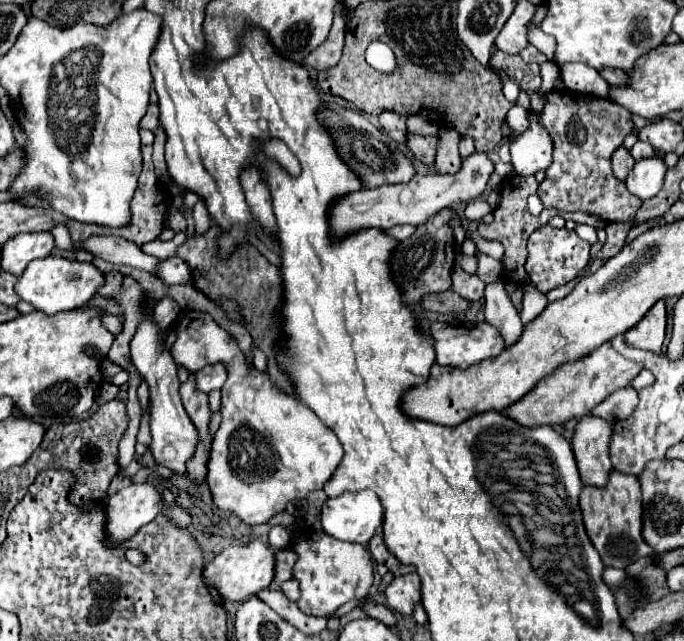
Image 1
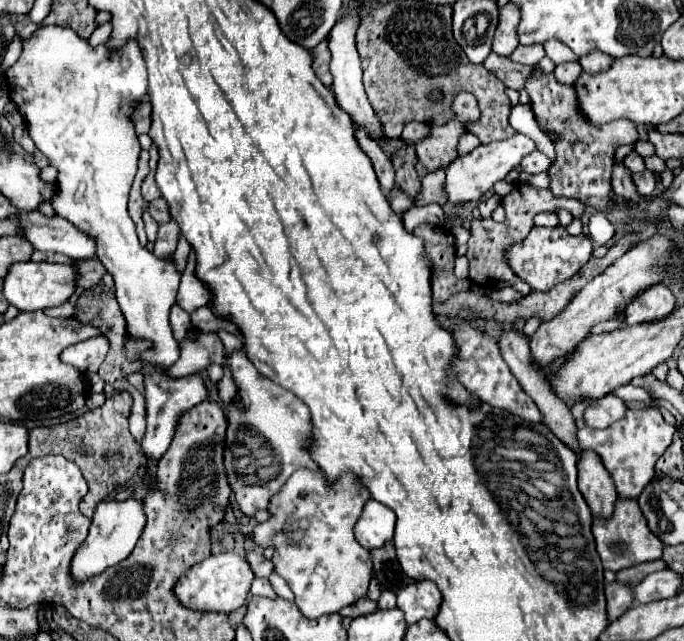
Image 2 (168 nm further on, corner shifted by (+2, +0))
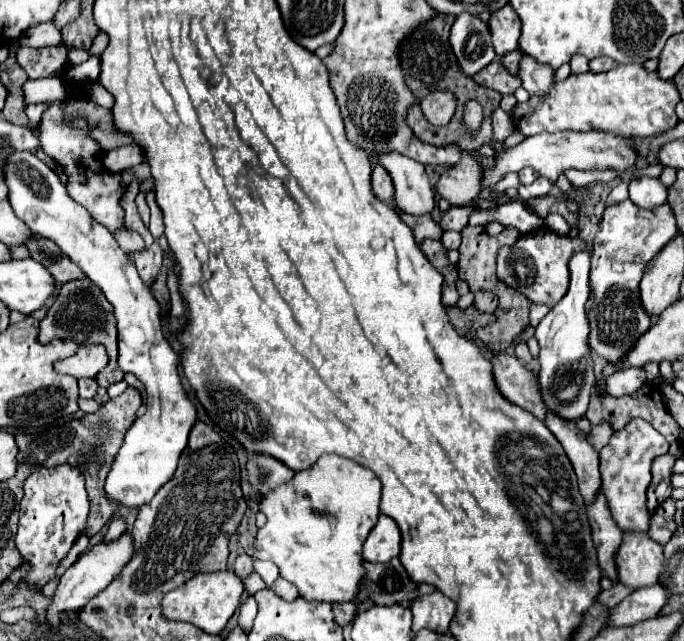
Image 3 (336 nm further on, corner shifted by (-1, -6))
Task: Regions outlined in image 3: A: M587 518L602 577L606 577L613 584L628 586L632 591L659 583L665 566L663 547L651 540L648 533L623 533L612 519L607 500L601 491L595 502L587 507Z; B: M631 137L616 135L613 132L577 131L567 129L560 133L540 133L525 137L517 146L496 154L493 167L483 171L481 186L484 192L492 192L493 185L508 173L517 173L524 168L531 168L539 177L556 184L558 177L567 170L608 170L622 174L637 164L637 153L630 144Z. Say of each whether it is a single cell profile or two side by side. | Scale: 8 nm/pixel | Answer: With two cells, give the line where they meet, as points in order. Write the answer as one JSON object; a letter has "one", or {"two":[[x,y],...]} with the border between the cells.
{"A":{"two":[[623,533],[614,557],[619,582]]},"B":"one"}

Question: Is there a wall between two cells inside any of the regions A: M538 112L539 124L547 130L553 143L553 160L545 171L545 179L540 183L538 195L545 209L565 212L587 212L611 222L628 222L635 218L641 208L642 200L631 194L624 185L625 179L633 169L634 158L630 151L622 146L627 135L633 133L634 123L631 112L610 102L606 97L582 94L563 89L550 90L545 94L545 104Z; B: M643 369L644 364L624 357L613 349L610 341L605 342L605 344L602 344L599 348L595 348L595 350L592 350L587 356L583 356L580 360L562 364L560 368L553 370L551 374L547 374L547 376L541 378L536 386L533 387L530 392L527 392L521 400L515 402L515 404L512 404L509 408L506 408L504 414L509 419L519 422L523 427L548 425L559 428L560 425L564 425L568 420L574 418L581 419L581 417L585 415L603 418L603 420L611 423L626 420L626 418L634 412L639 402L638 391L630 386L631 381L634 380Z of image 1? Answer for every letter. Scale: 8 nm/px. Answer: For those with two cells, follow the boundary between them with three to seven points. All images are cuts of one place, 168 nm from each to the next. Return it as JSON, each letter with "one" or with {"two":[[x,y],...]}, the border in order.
{"A":{"two":[[621,146],[611,155],[611,169],[614,176],[623,183]]},"B":{"two":[[629,386],[619,388],[607,395],[590,414]]}}

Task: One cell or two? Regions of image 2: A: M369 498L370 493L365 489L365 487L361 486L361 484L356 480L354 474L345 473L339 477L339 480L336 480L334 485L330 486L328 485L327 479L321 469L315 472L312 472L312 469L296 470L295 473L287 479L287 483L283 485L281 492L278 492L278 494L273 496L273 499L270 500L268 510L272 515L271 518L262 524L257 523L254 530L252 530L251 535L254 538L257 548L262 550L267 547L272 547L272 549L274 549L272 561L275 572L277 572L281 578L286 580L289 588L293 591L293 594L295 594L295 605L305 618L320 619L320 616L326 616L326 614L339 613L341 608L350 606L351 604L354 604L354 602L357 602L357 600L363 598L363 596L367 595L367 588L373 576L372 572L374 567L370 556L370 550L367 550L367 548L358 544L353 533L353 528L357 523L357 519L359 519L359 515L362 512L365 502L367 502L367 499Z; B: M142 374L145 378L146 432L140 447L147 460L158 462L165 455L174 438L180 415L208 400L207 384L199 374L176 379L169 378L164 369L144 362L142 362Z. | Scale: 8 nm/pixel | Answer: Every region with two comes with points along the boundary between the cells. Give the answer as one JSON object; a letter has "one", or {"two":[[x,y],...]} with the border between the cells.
{"A":"one","B":"one"}

